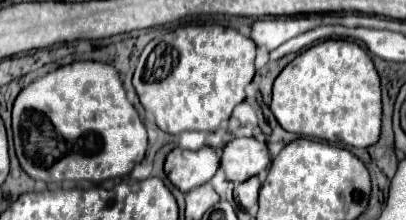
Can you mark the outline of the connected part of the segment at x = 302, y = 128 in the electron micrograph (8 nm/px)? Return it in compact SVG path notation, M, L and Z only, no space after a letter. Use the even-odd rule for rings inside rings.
M325 40L301 52L273 84L271 112L293 134L367 148L381 136L381 78L371 56L351 40Z

